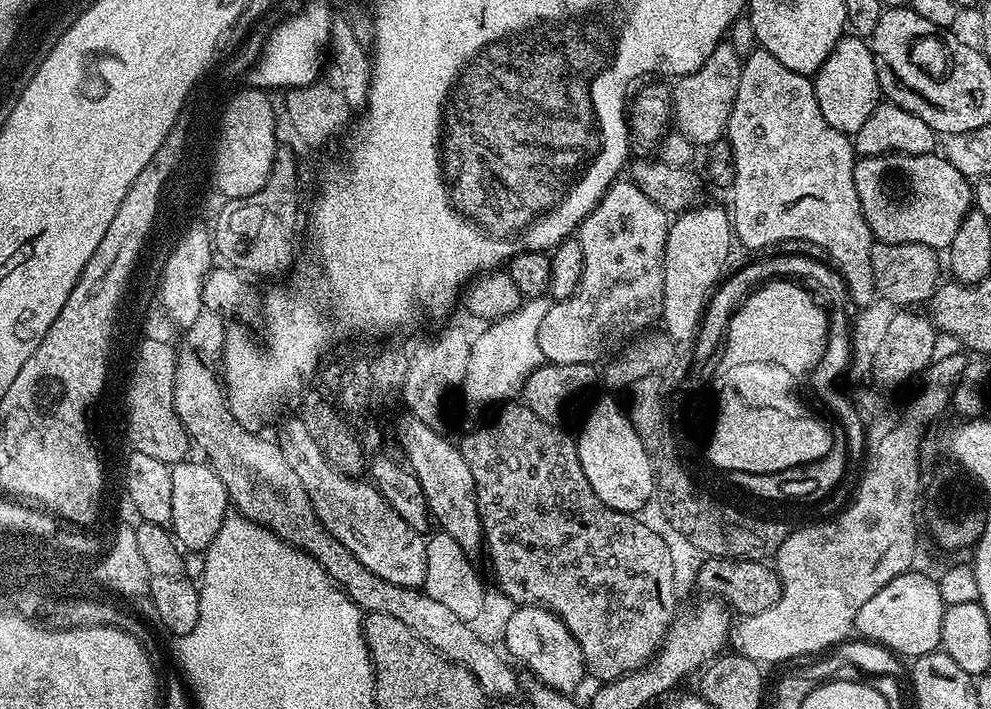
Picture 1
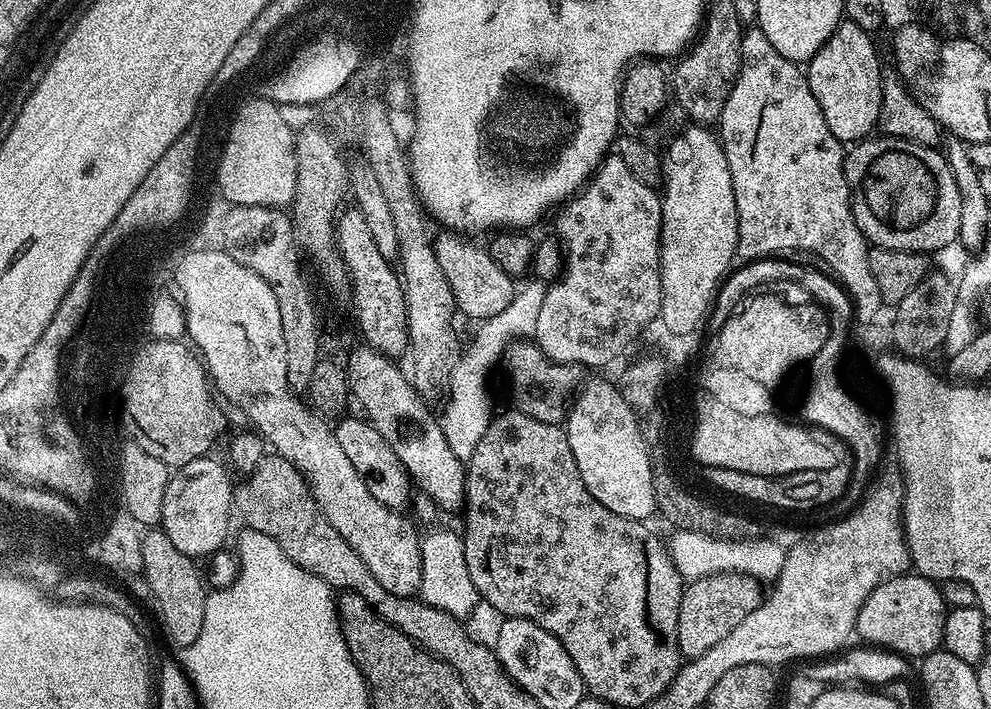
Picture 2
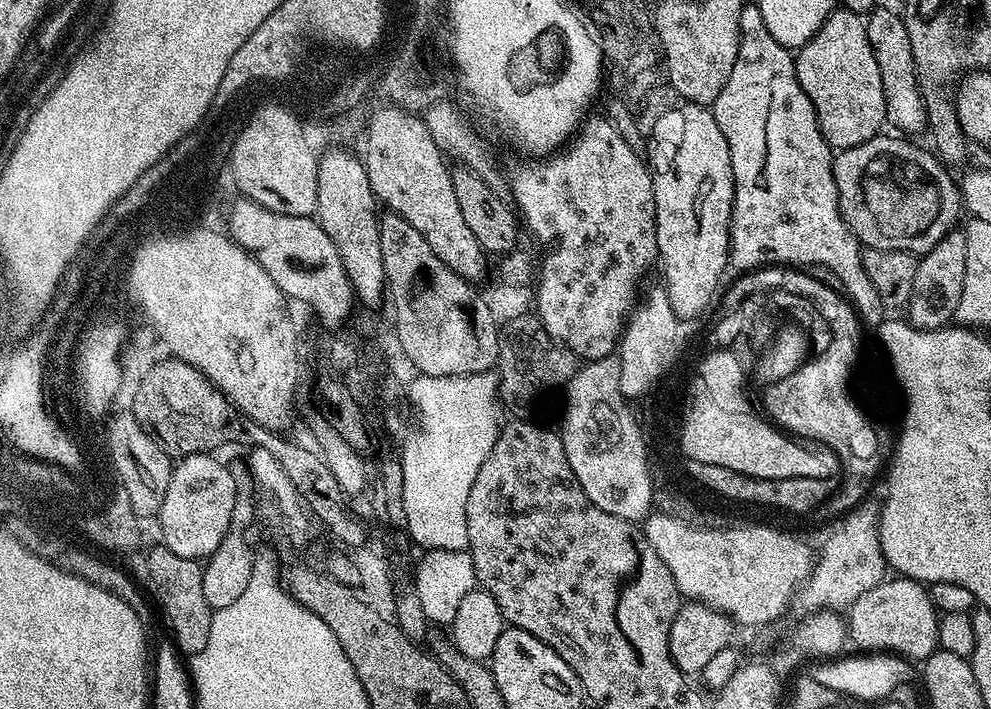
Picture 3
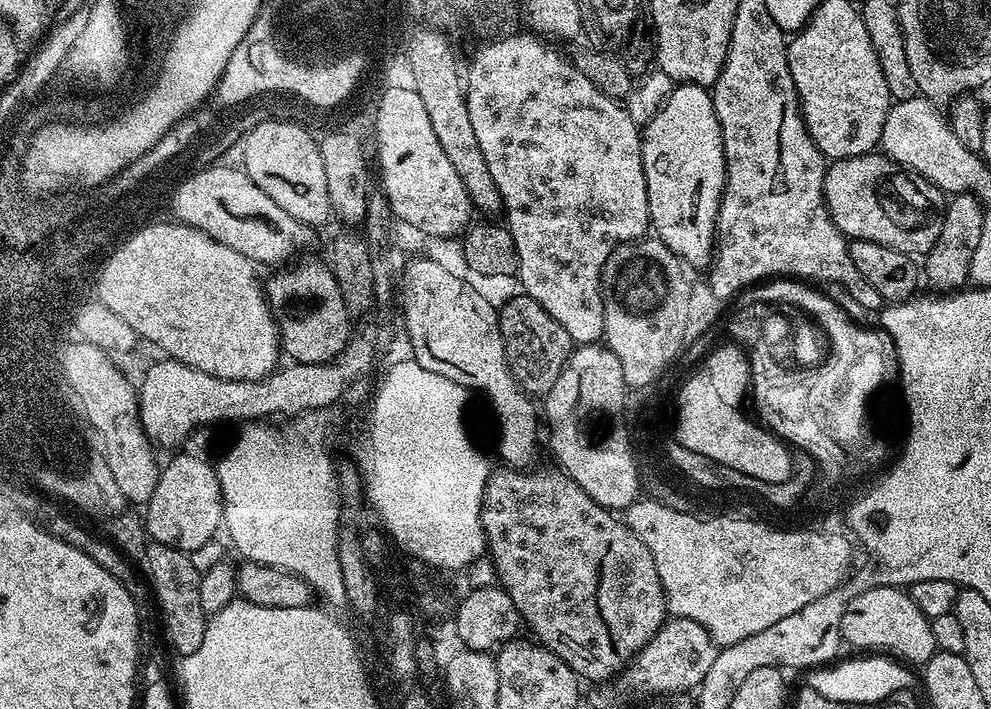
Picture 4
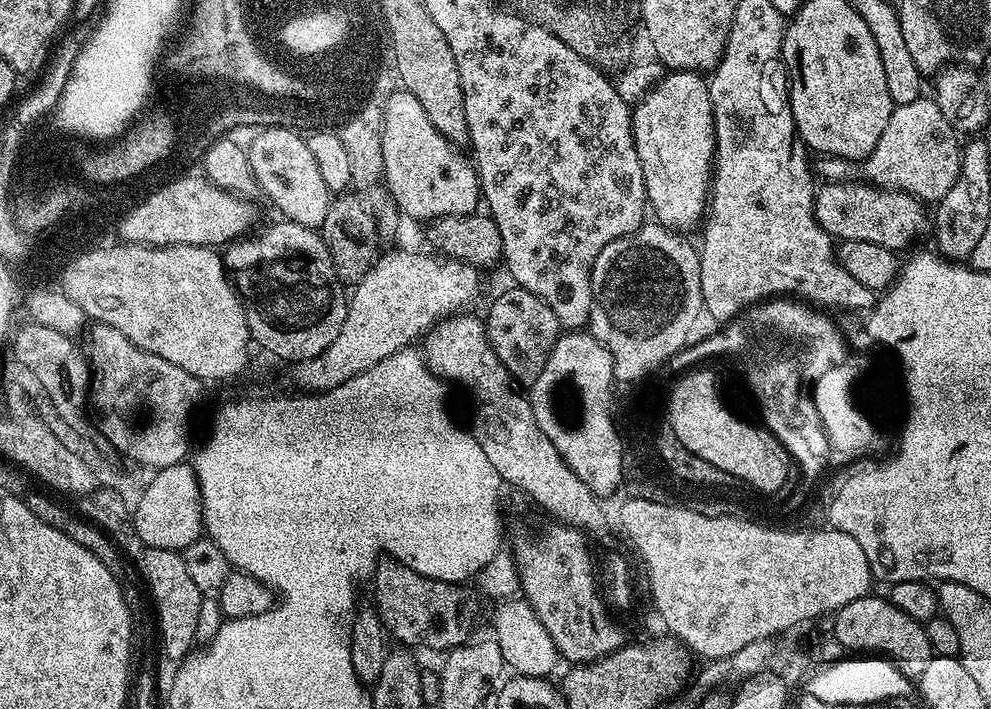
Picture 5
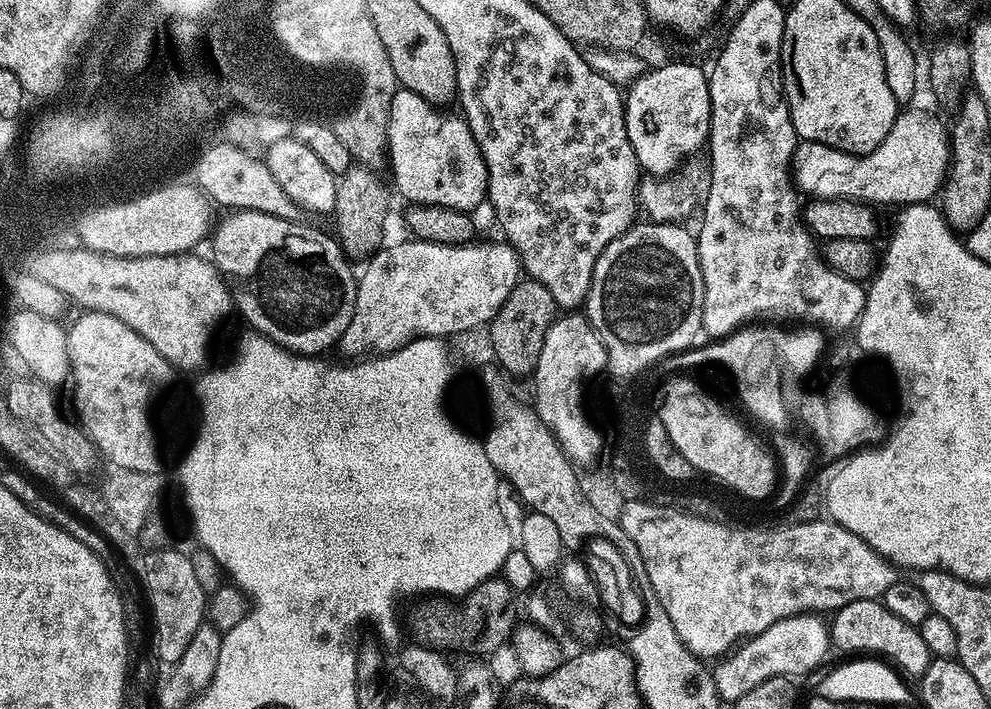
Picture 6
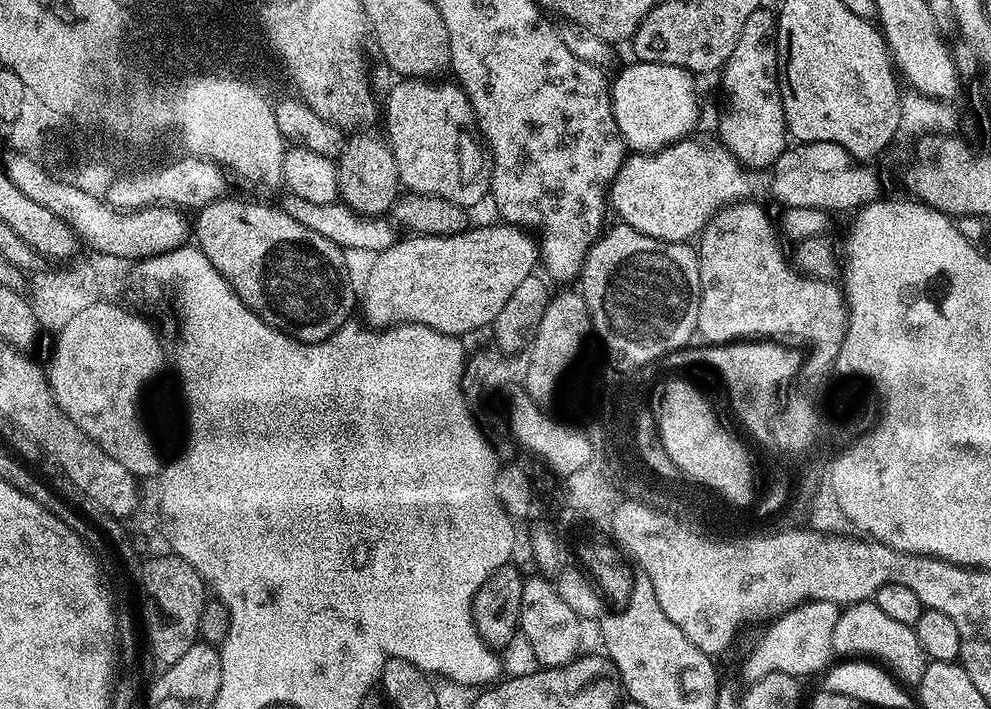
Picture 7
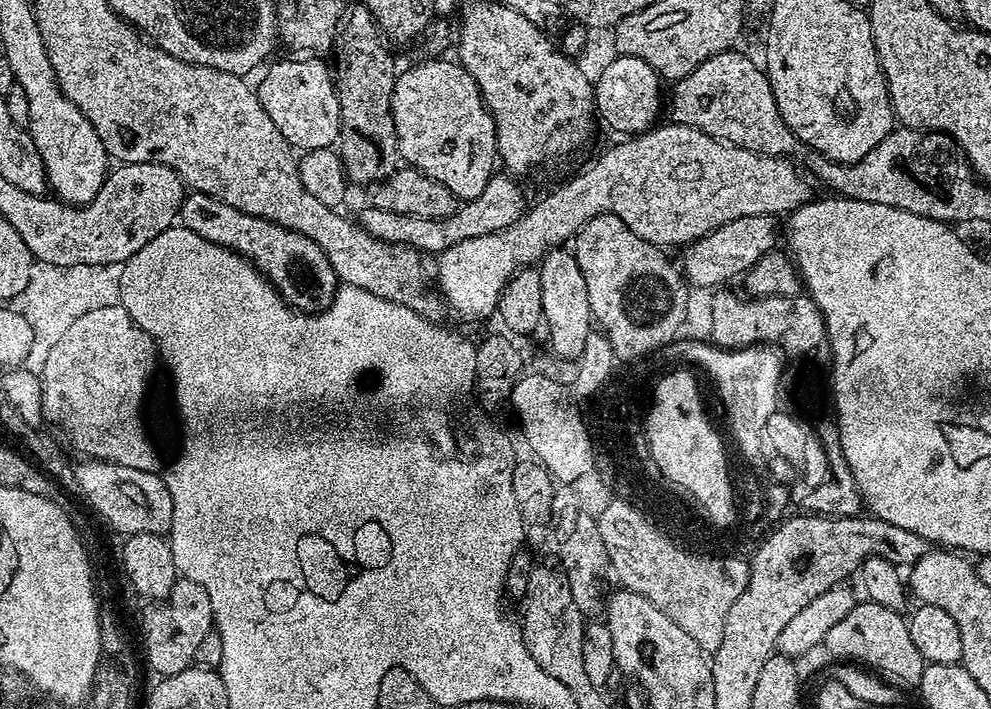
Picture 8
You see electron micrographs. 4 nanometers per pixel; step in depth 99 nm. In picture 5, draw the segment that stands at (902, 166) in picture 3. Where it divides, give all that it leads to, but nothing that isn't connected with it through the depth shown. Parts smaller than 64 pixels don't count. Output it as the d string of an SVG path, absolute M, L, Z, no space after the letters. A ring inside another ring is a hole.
M824 182L816 194L816 221L837 241L874 242L893 250L901 250L915 236L930 228L930 212L909 192L881 188L871 182Z

